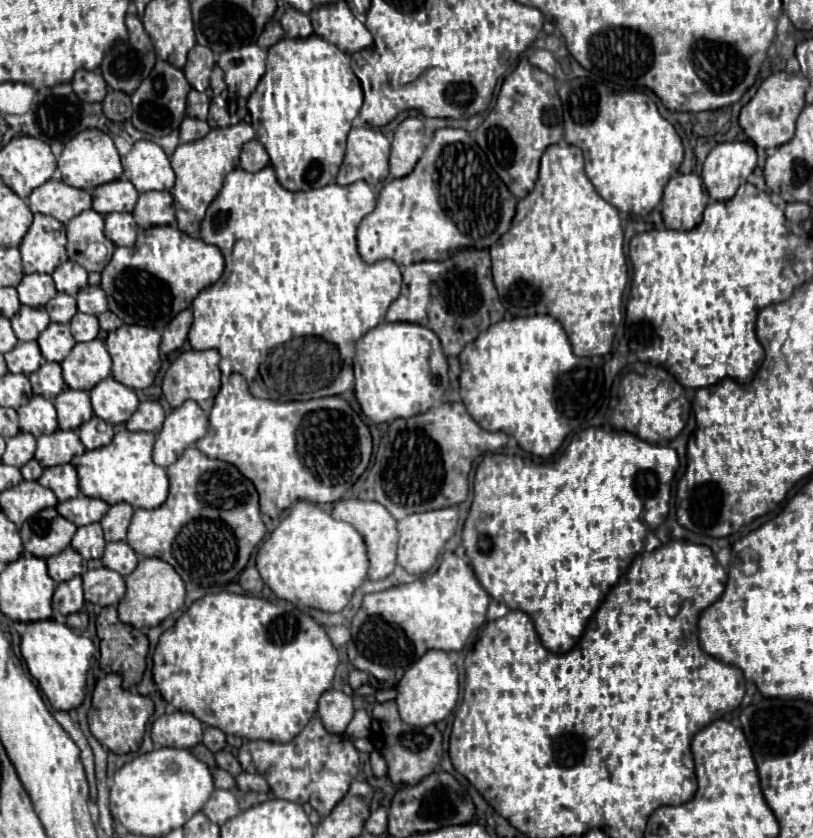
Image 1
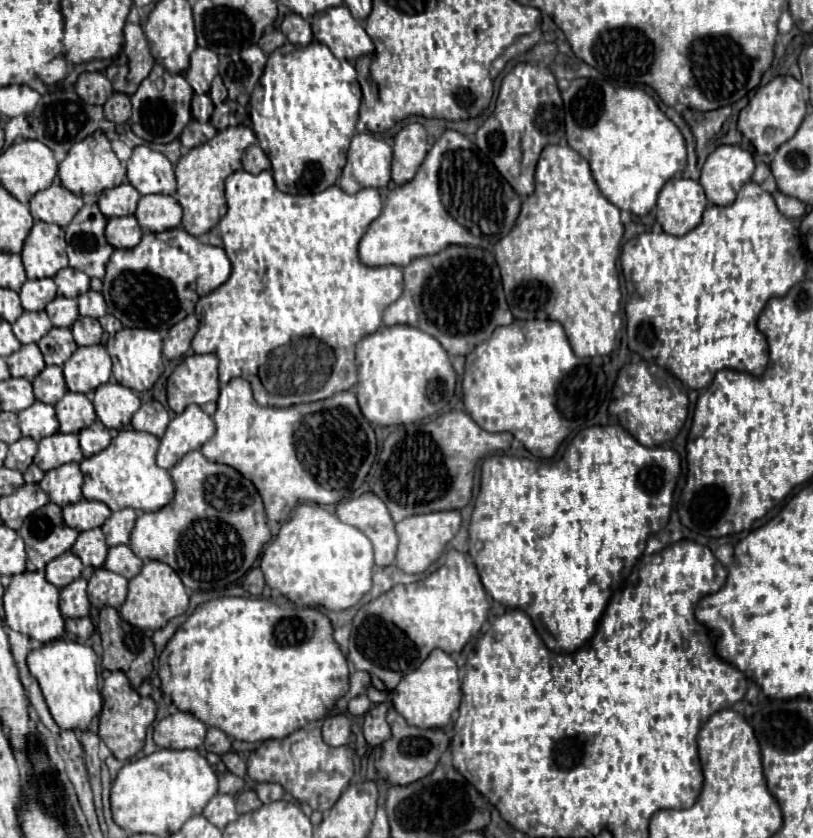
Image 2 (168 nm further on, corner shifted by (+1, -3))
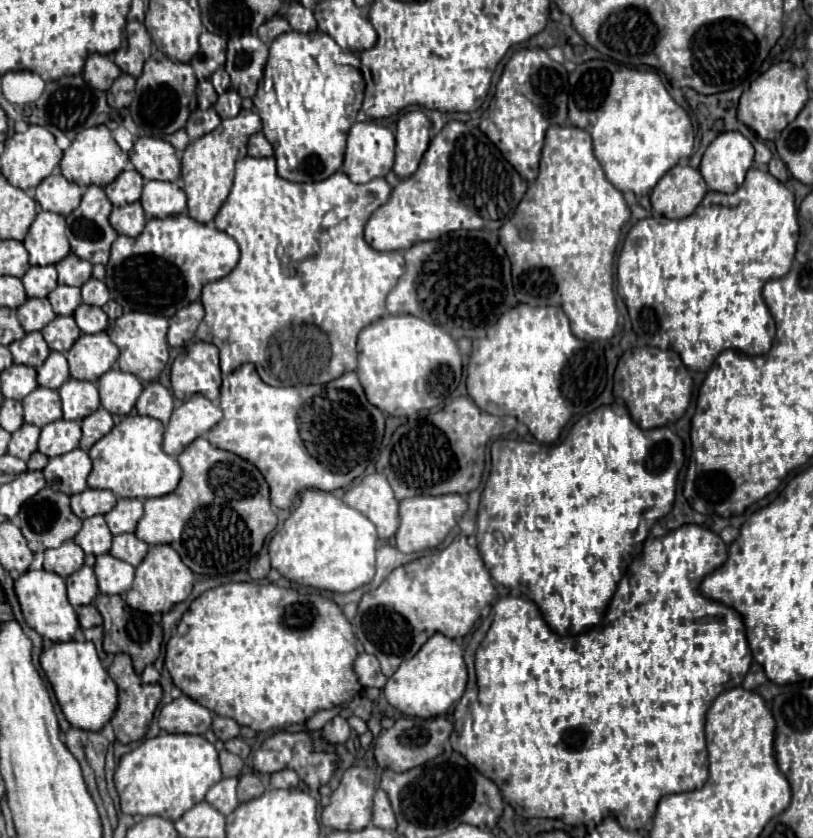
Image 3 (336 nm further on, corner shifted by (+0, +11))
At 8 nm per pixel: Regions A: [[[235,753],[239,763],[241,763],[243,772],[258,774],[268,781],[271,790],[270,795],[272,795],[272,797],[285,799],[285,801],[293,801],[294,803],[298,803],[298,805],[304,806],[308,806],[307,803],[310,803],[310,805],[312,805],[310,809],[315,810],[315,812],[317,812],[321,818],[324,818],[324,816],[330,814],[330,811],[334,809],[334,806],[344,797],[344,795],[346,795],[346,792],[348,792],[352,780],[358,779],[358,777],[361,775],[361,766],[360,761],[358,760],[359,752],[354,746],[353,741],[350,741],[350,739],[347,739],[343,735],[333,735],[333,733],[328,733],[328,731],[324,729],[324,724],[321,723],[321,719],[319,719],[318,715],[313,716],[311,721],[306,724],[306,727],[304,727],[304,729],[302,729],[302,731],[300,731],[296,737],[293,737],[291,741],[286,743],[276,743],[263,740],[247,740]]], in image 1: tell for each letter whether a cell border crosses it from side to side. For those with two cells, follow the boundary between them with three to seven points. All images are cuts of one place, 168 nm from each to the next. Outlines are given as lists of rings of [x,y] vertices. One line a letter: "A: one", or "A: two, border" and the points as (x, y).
A: one

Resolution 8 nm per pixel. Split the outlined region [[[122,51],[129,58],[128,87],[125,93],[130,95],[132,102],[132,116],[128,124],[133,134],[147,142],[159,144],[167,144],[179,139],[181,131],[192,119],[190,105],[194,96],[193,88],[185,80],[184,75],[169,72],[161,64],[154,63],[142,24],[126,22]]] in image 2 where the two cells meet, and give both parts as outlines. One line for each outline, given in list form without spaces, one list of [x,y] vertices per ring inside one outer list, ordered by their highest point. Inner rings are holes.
[[[125,24],[124,47],[122,47],[127,58],[129,58],[129,75],[127,76],[128,87],[125,93],[133,95],[154,65],[154,58],[149,49],[147,37],[142,30],[142,24]]]
[[[154,63],[149,76],[141,82],[139,89],[130,95],[132,116],[128,124],[133,134],[147,142],[159,144],[167,144],[179,139],[181,131],[192,119],[190,105],[193,96],[194,90],[185,80],[184,75],[169,72],[161,64]]]

